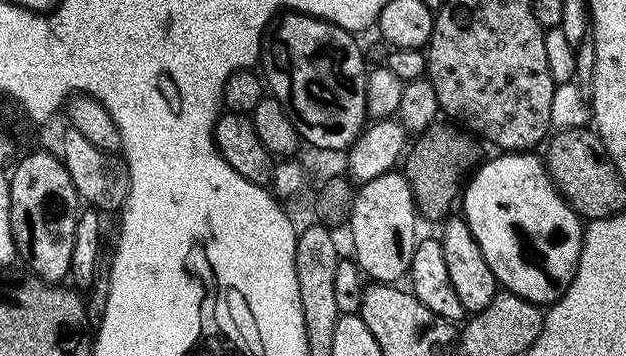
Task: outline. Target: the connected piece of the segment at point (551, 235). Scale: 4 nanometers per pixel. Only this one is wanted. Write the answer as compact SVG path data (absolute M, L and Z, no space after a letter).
M501 153L498 156L498 159L485 159L464 184L465 224L471 229L491 273L504 290L538 305L552 305L571 285L577 272L583 220L554 187L544 162L538 156L536 159L536 154Z

